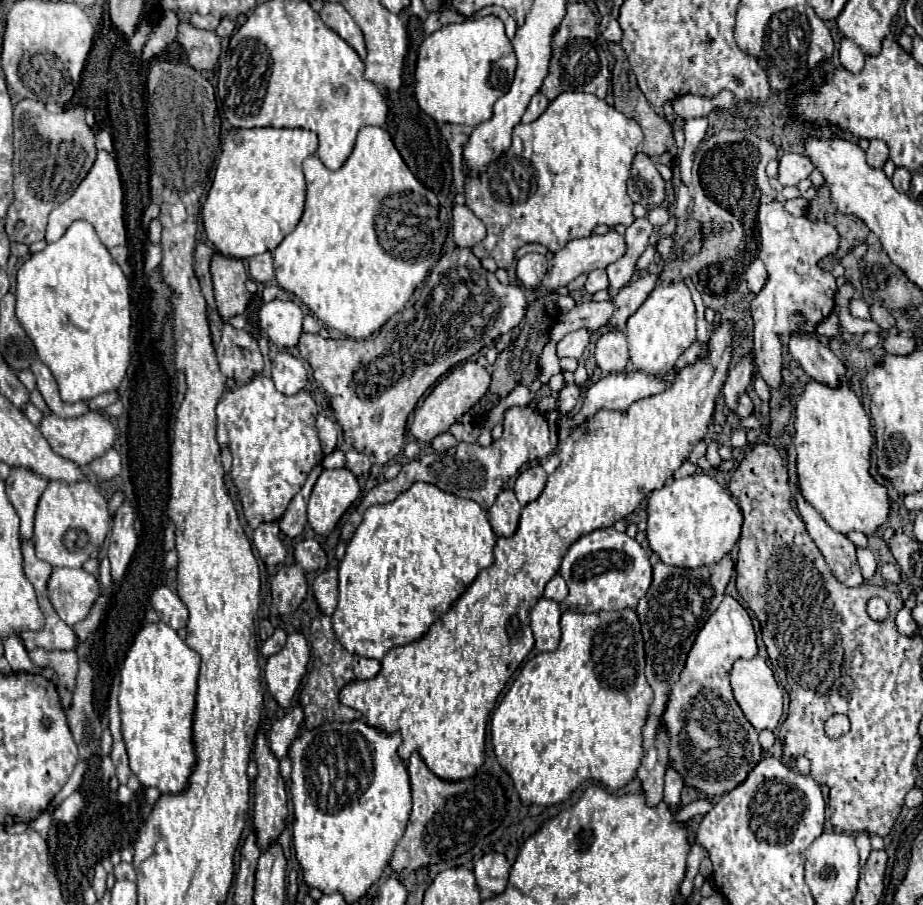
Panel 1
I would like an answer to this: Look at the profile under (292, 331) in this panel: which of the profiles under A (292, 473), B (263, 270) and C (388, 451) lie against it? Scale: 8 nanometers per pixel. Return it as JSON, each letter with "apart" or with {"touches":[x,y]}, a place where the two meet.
{"A":"apart","B":"apart","C":{"touches":[298,340]}}

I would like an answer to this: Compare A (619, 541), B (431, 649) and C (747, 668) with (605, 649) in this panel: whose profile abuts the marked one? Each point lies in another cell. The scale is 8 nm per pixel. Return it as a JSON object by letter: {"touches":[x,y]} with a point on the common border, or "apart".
{"A":{"touches":[597,611]},"B":{"touches":[506,689]},"C":"apart"}

